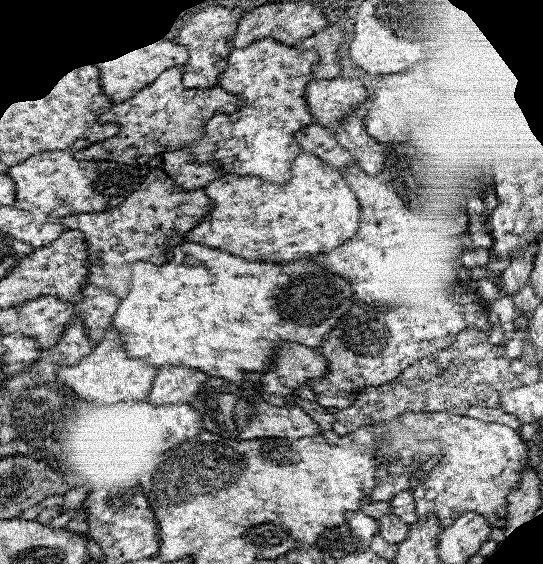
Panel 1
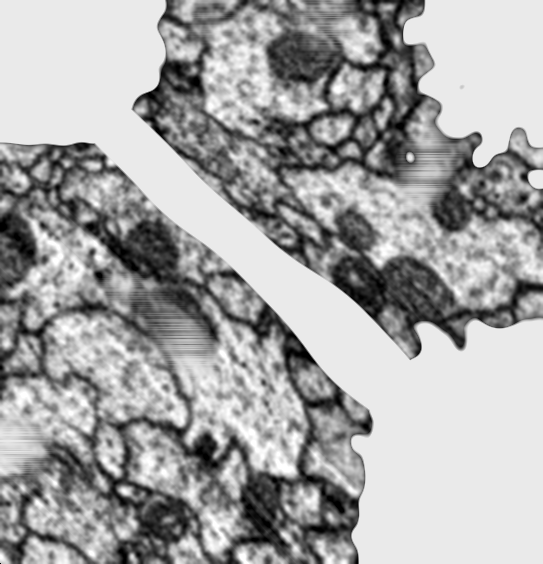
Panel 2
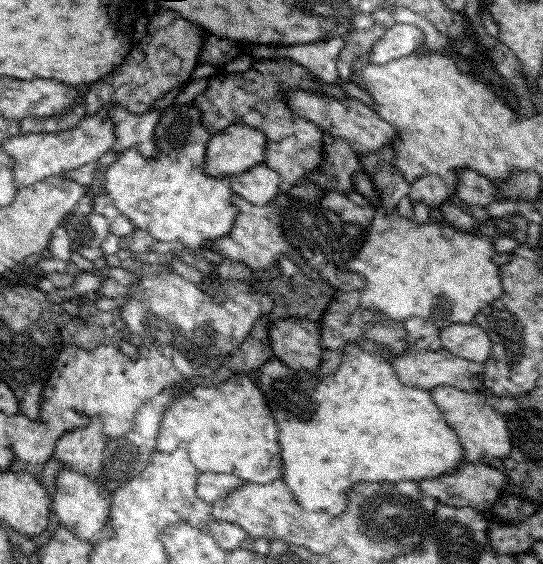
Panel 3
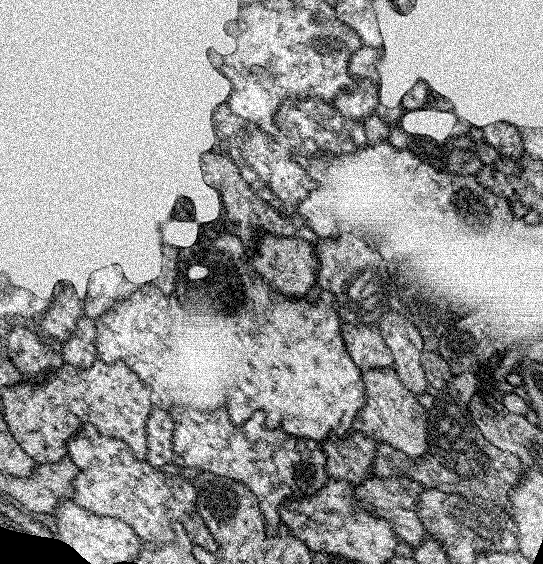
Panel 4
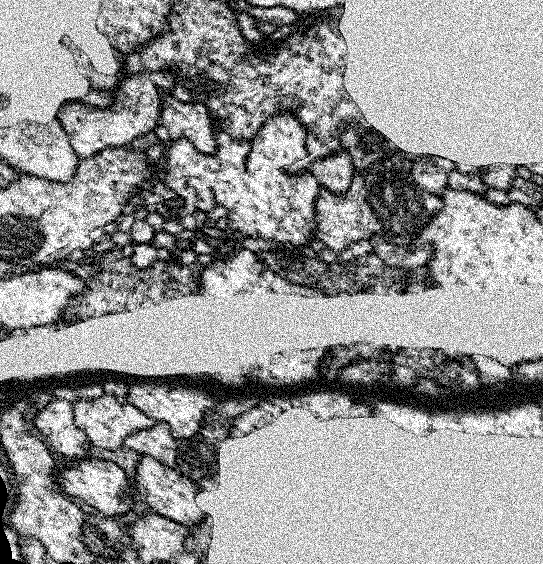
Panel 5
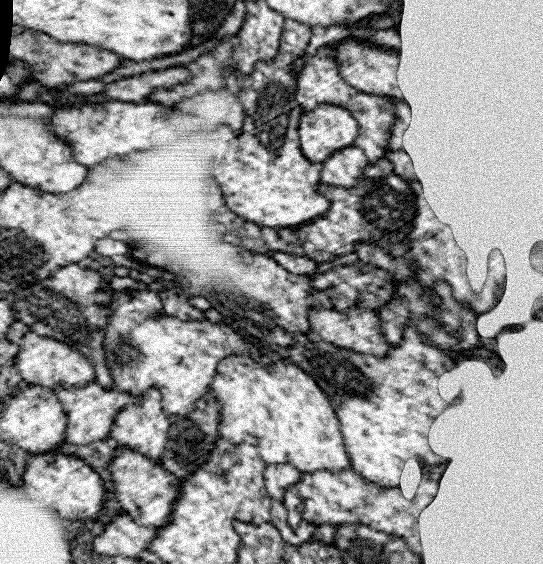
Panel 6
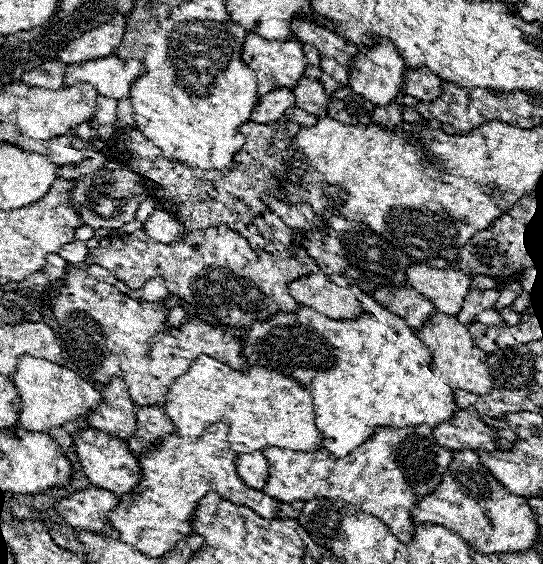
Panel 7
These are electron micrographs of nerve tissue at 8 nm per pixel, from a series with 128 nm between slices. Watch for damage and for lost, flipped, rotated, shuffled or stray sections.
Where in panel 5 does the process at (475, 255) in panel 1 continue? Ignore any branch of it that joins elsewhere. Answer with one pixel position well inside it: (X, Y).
(141, 233)

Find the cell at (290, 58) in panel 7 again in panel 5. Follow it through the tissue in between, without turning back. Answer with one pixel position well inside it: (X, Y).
(279, 145)

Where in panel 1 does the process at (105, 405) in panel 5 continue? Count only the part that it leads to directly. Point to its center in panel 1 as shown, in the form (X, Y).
(402, 100)

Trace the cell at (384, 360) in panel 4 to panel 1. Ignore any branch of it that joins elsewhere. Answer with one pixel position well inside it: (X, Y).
(170, 384)

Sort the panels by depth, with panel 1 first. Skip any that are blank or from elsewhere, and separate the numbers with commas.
1, 4, 2, 7, 6, 3, 5

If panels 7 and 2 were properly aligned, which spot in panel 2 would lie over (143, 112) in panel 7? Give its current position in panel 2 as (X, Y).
(206, 87)

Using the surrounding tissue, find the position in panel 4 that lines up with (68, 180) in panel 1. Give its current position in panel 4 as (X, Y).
(235, 538)

